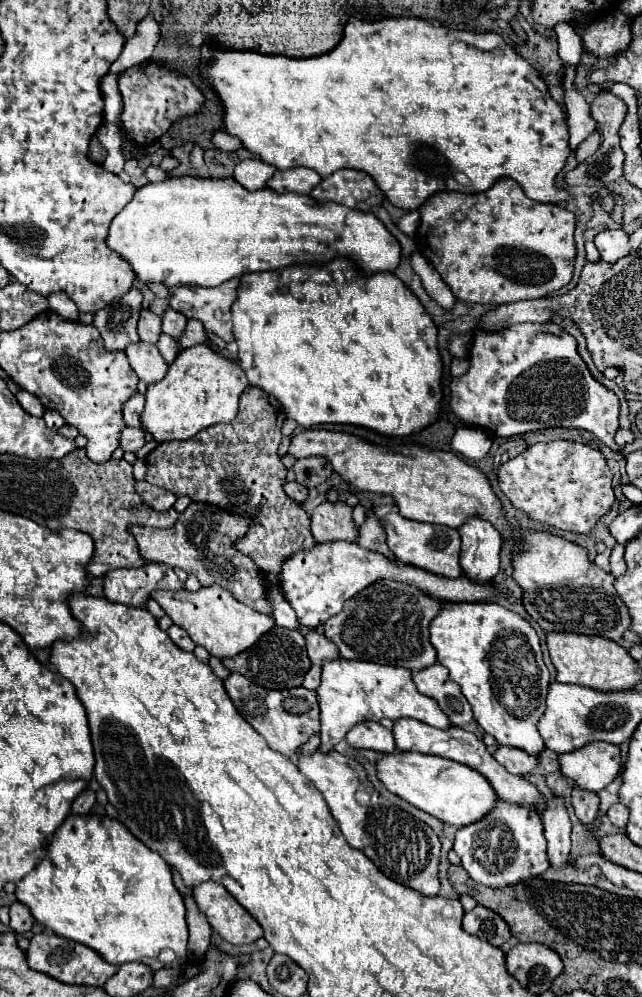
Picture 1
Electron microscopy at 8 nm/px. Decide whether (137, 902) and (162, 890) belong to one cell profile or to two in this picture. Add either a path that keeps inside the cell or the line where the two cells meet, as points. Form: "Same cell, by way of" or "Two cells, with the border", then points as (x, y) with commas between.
Same cell, by way of (153, 903)

